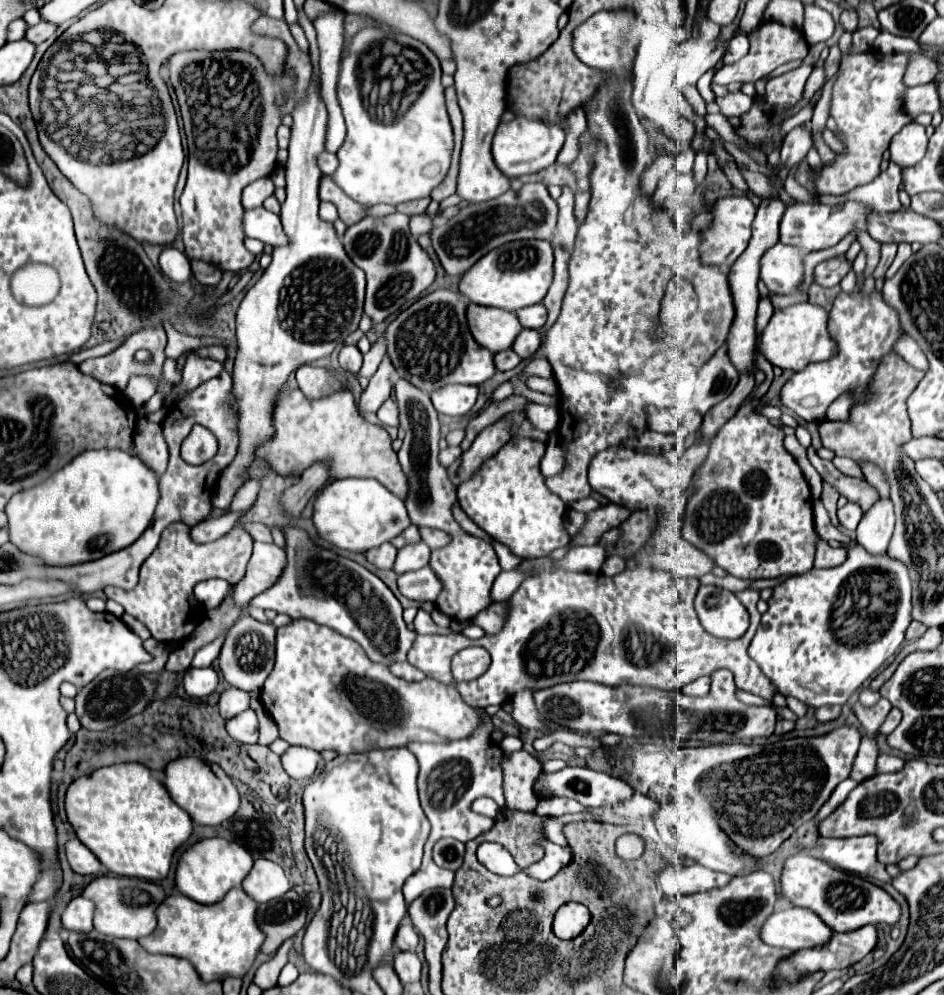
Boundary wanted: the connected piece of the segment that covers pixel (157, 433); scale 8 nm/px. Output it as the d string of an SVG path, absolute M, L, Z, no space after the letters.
M141 418L135 428L135 448L143 464L147 464L157 476L165 472L169 448L165 444L161 425Z

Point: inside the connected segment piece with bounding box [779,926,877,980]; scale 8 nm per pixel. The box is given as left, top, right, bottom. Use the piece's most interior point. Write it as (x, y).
(844, 950)

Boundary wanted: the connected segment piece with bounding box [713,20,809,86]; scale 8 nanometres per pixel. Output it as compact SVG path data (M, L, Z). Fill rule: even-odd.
M761 22L755 32L751 32L749 36L751 48L747 52L747 56L743 56L743 60L737 60L735 64L727 64L723 68L719 68L713 76L713 82L721 84L721 86L729 86L729 84L743 84L743 82L755 82L767 74L771 74L777 66L785 64L785 62L793 62L793 60L803 60L807 56L809 44L803 36L803 32L799 28L791 28L779 22Z

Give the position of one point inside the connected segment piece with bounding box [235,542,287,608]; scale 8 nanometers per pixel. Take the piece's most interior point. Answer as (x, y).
(266, 565)

